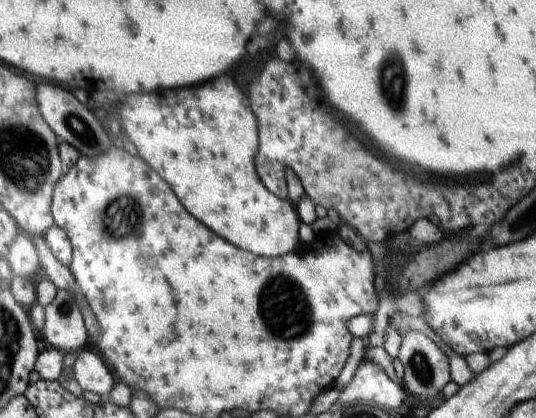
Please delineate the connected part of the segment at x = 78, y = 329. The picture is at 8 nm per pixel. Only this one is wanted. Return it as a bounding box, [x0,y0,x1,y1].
[39,289,89,352]

